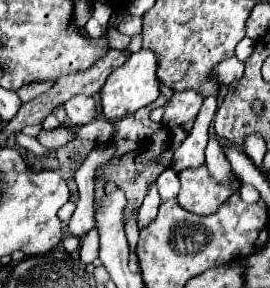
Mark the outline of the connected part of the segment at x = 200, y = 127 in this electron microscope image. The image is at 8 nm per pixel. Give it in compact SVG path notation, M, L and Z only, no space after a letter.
M214 95L204 97L204 103L200 107L200 113L196 117L196 123L194 123L190 135L174 151L172 169L176 173L180 173L188 167L194 167L194 165L200 167L204 163L204 149L206 149L206 143L208 143L208 129L214 121L216 105L218 105L218 97L214 97Z

